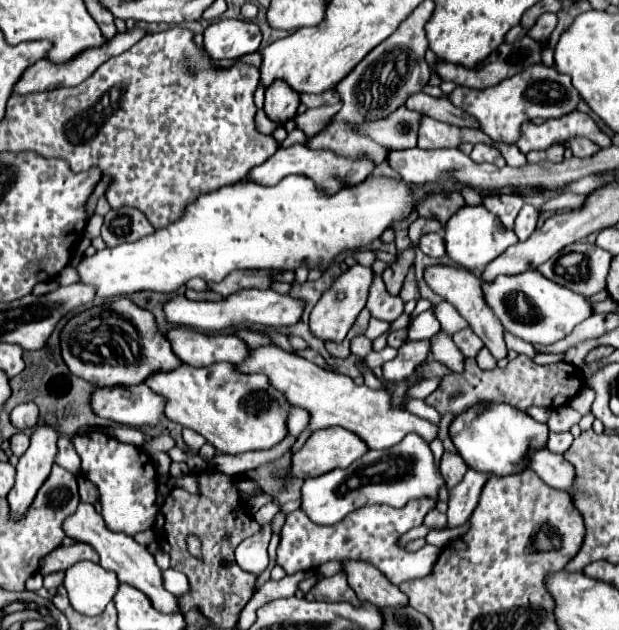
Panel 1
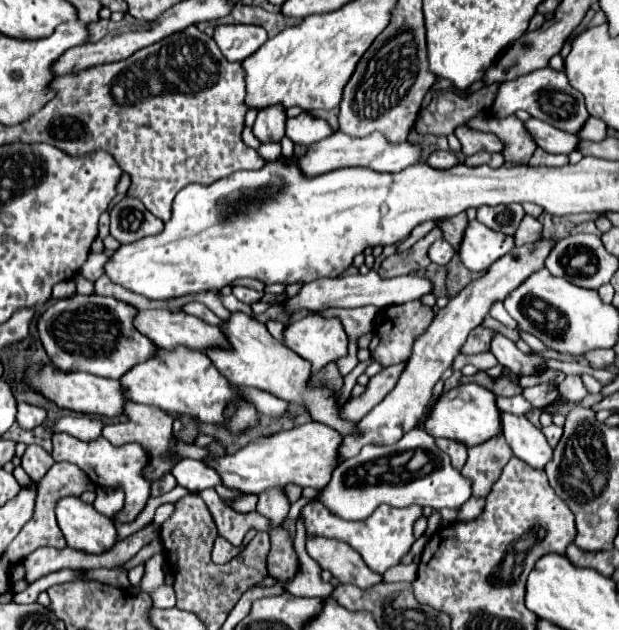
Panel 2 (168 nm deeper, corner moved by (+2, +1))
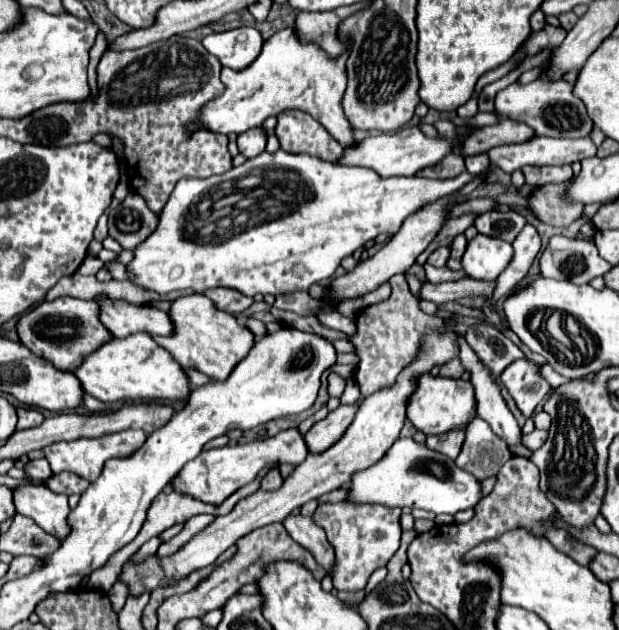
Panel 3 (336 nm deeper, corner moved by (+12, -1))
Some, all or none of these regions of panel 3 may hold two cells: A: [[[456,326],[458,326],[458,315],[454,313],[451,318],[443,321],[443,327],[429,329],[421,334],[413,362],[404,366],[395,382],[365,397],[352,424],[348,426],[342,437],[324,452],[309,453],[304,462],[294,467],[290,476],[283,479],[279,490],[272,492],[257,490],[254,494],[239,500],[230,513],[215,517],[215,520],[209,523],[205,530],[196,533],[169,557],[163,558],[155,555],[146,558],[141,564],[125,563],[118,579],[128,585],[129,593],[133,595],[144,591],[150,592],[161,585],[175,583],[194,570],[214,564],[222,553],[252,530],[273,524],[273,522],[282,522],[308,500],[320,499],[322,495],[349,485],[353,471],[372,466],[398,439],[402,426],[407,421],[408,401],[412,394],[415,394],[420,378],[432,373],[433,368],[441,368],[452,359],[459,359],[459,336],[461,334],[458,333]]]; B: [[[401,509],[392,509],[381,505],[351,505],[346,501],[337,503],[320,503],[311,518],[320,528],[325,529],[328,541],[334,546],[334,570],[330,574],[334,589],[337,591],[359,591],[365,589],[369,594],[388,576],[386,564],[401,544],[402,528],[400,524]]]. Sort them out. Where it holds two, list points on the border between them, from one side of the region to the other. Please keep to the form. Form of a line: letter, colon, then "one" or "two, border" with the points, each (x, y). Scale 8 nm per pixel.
A: one
B: two, border (385, 566), (381, 565), (367, 578), (364, 588)

